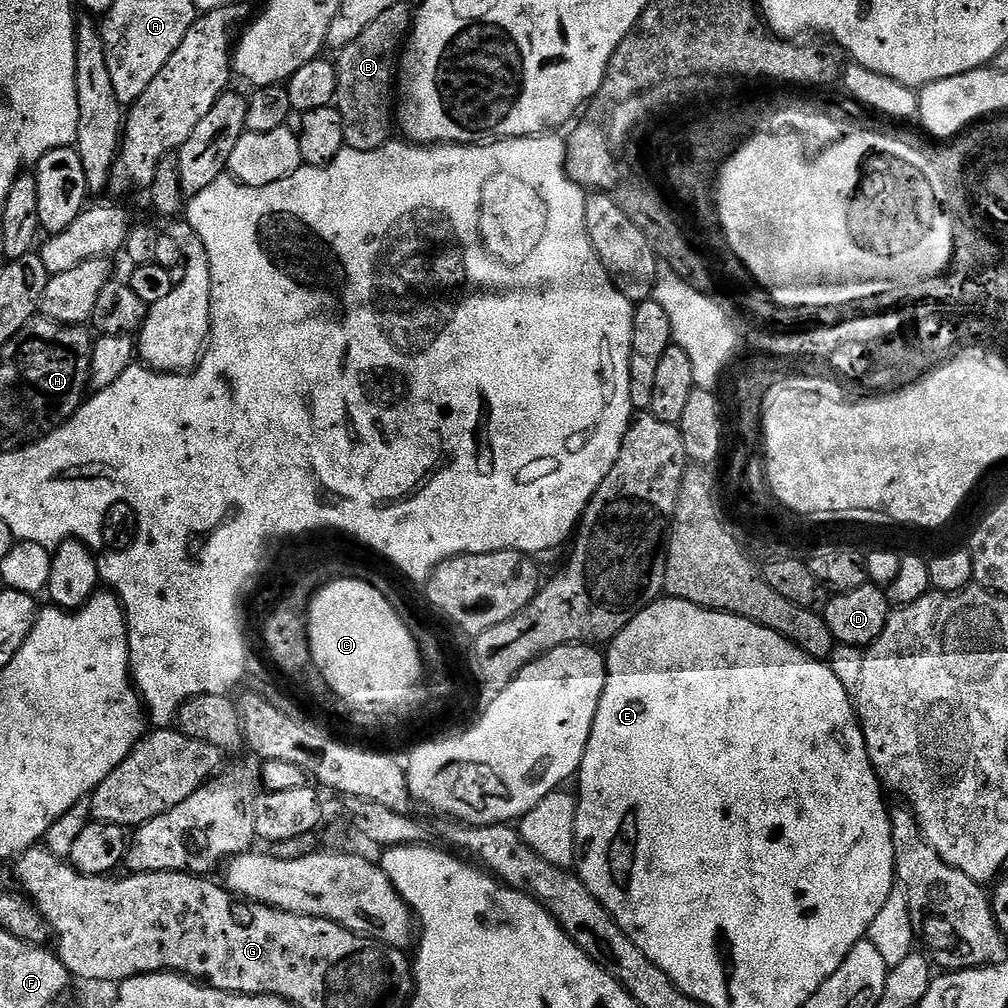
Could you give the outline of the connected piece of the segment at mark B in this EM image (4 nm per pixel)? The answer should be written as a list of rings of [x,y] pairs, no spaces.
[[[397,2],[390,6],[390,10],[382,10],[354,42],[350,42],[345,48],[339,49],[335,57],[336,77],[338,78],[338,90],[334,106],[342,114],[342,134],[345,145],[359,152],[369,152],[378,150],[382,145],[389,143],[393,139],[394,133],[394,89],[398,84],[398,61],[402,55],[402,49],[412,30],[414,19],[413,9],[408,9],[404,2]]]

